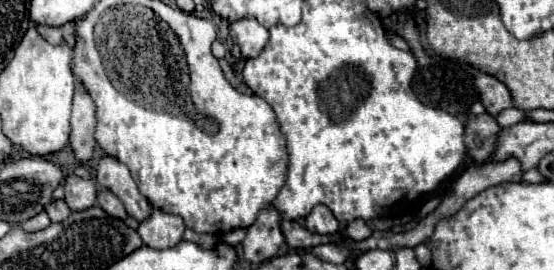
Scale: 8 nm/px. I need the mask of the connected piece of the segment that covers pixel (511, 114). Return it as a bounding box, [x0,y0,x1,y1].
[495,107,525,127]

